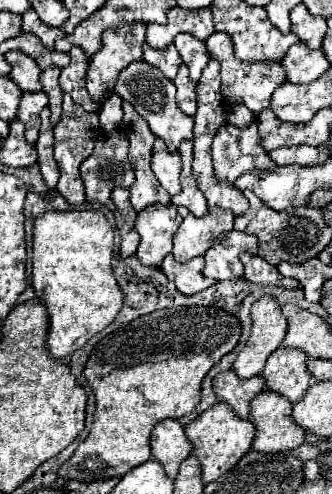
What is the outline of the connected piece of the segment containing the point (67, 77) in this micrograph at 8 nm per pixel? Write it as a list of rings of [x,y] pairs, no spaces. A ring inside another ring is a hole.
[[[78,46],[70,48],[70,66],[62,68],[60,74],[60,88],[71,95],[74,102],[80,104],[87,112],[95,112],[98,105],[94,103],[84,86],[86,70],[88,70],[88,56]]]

